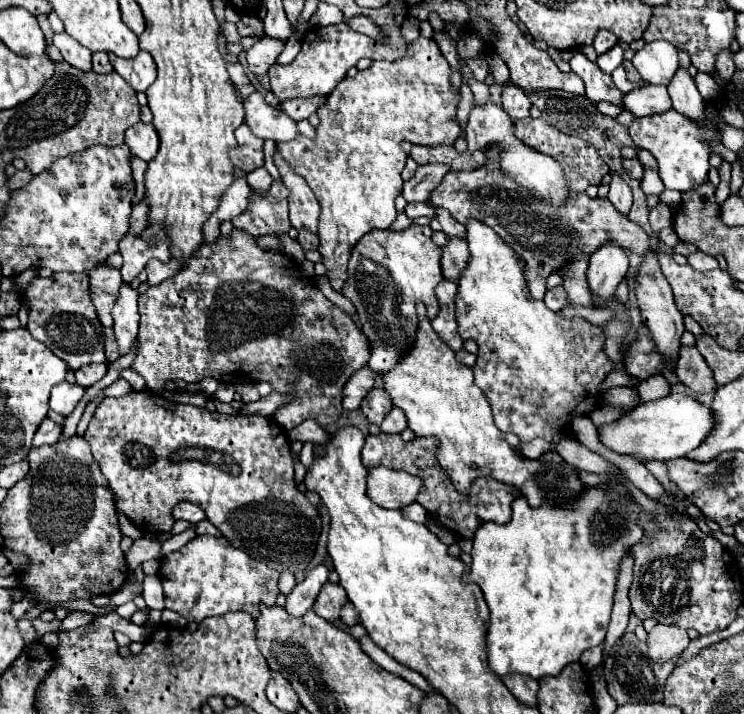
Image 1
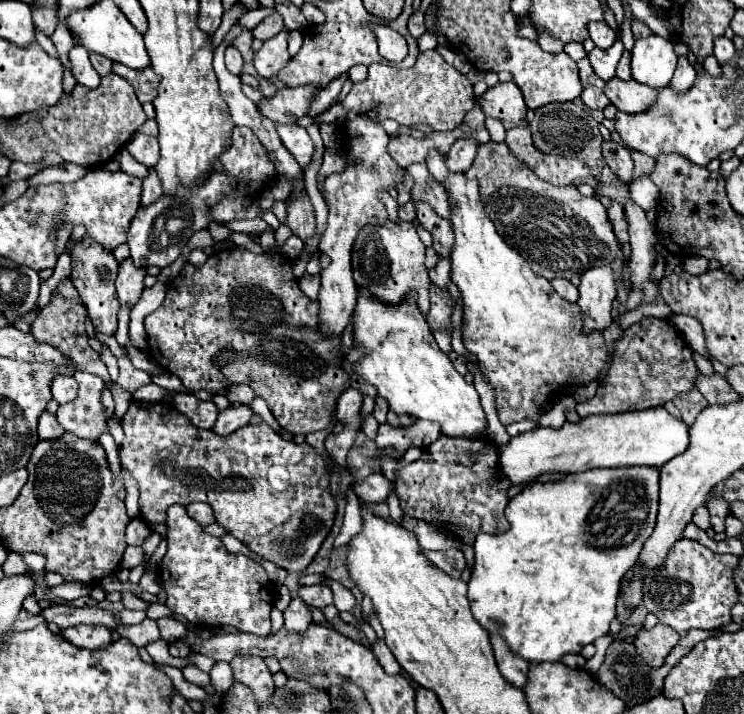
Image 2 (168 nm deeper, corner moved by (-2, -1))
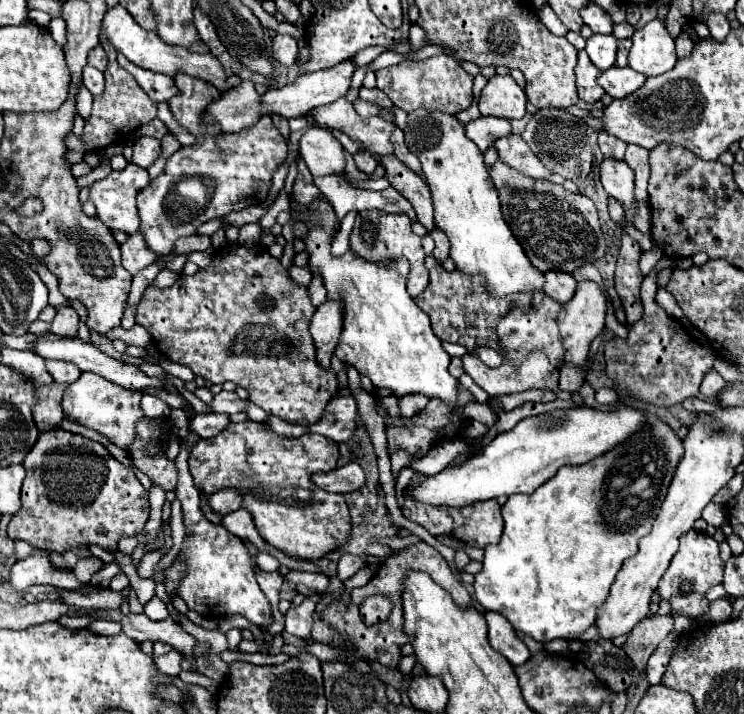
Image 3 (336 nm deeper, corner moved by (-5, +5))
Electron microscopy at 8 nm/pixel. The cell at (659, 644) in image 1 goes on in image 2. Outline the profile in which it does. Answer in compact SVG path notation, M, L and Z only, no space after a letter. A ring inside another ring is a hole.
M657 623L653 629L641 629L635 635L633 645L637 647L639 655L647 661L649 667L661 667L669 651L679 641L679 635L675 629L667 627L665 623Z

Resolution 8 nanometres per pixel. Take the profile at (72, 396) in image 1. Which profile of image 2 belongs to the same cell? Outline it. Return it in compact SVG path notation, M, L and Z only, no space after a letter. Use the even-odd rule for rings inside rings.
M57 375L51 383L51 393L53 399L61 405L61 403L69 403L75 399L77 395L77 383L73 375Z

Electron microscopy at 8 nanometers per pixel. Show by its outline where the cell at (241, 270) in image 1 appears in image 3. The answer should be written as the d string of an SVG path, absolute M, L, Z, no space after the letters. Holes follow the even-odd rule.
M232 245L228 253L216 255L216 261L196 275L180 275L168 289L148 287L136 309L136 323L150 331L156 349L164 357L190 367L194 375L204 377L208 385L234 381L238 387L244 387L252 403L266 413L278 415L288 423L310 427L322 419L328 401L340 389L336 373L320 367L316 361L316 347L308 331L314 311L308 287L292 281L280 259L272 257L264 247L246 249Z

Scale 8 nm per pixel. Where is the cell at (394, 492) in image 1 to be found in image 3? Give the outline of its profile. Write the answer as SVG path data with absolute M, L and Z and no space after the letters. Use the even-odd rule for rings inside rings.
M348 463L334 471L318 473L314 483L330 493L350 493L356 489L362 489L366 483L366 477L358 463Z

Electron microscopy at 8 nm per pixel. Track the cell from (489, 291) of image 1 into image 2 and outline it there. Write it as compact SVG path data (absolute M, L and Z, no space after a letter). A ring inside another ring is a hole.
M431 151L425 165L449 195L449 221L455 233L451 249L451 281L459 287L463 297L463 343L477 357L481 371L487 375L489 383L495 389L497 413L501 423L508 426L523 419L539 421L539 417L547 411L551 403L551 391L563 387L567 379L575 377L581 385L597 379L599 371L607 363L605 339L597 331L589 335L581 333L581 311L577 303L567 303L565 299L561 299L551 283L541 275L535 275L529 263L501 239L491 219L487 219L475 179L467 179L465 173L447 171L445 157L447 155L439 155L439 151Z

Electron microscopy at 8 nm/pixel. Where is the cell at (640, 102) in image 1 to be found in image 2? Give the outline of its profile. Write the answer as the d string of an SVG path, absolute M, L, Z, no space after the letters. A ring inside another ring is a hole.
M613 77L607 81L605 85L605 95L609 97L609 101L623 113L641 113L647 111L655 97L657 91L653 87L641 85L635 79L623 81L619 77Z

